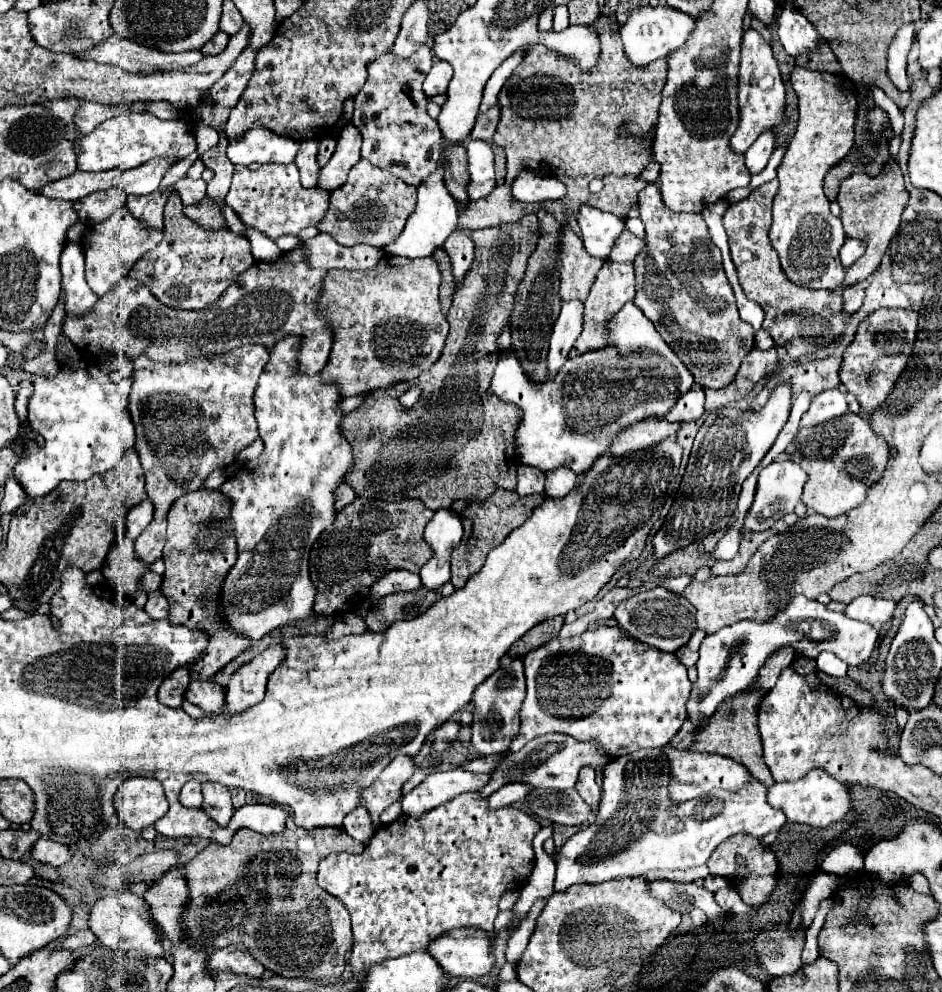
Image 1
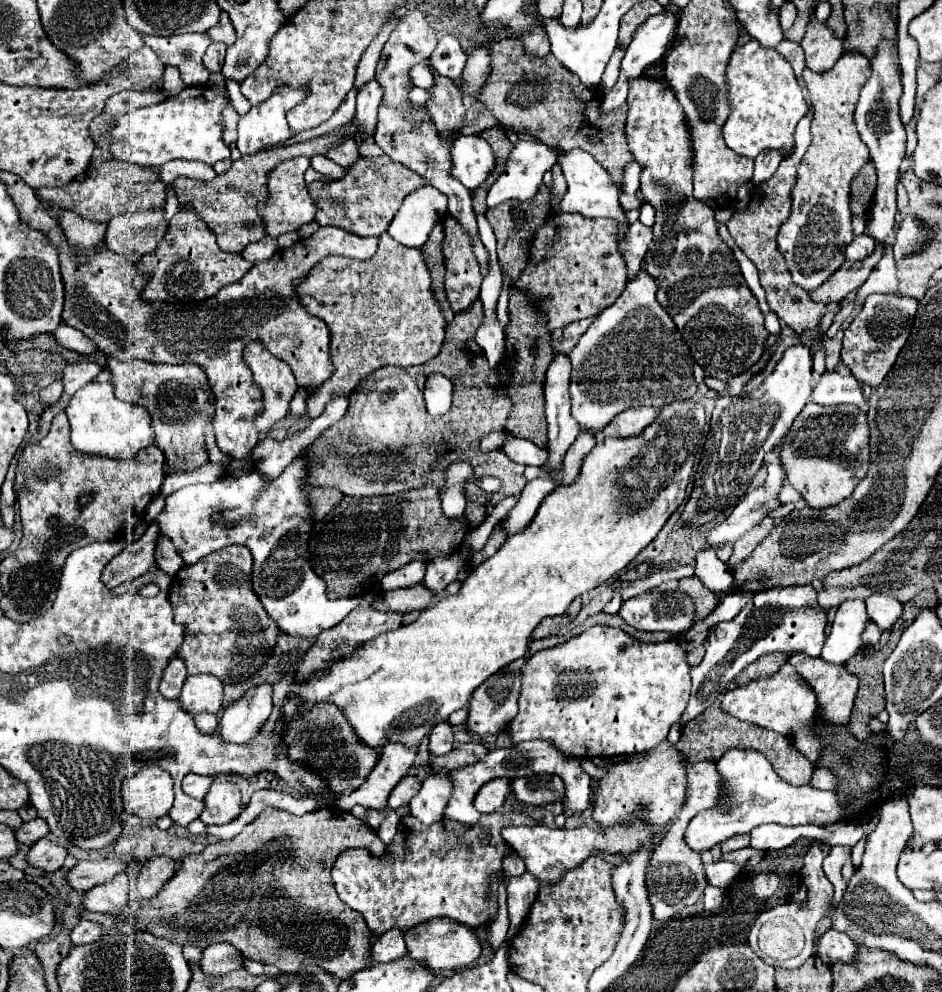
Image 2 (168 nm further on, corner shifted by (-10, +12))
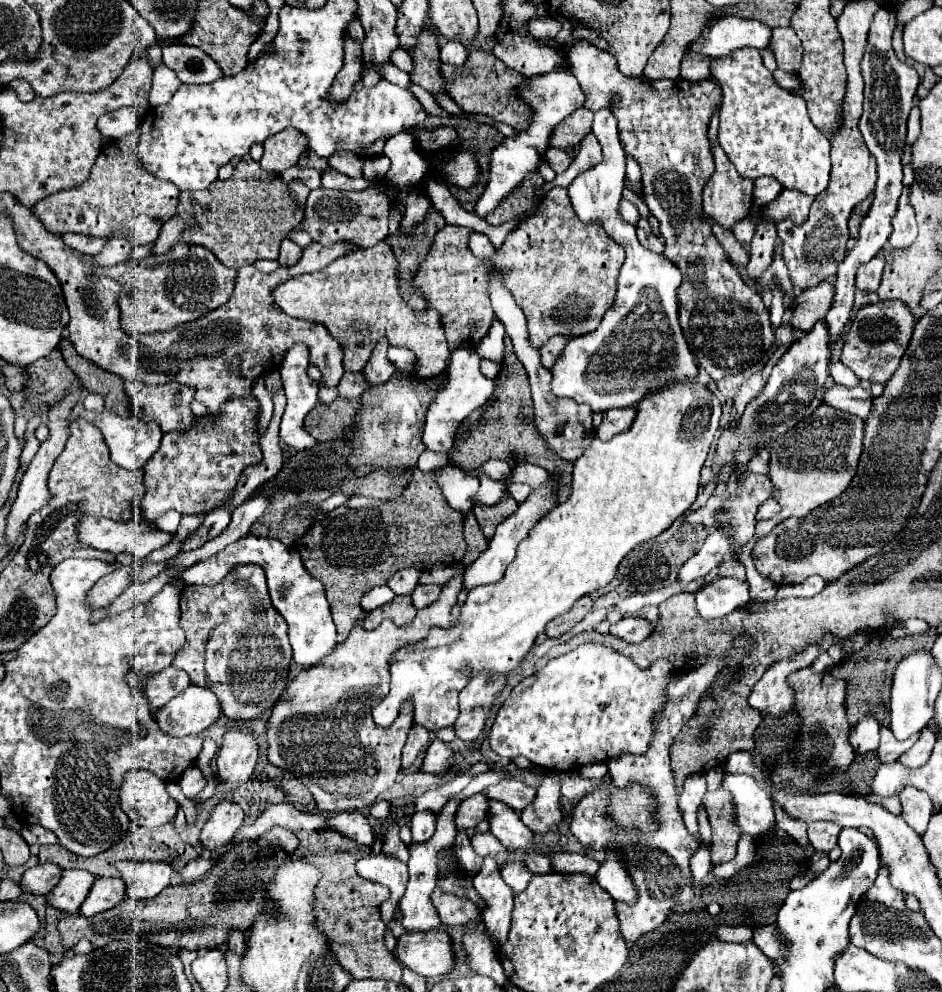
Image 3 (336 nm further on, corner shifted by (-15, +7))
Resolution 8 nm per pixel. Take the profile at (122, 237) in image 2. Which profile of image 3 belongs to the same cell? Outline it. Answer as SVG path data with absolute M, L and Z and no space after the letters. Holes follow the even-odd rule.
M112 237L106 241L104 249L94 255L94 261L98 267L110 267L116 263L124 263L128 261L132 251L132 245L128 245L128 241L124 241L124 237Z

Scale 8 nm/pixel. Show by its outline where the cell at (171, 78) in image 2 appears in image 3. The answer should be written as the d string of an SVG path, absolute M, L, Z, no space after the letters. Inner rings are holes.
M158 65L154 69L154 77L152 77L150 105L156 107L162 103L168 103L178 87L180 87L180 79L172 73L172 69L168 69L166 65Z

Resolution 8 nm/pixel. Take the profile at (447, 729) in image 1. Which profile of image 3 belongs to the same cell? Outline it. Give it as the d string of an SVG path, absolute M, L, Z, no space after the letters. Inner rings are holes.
M434 739L426 749L426 757L422 761L420 771L432 775L444 775L452 767L452 763L454 763L454 753L448 747L448 743Z

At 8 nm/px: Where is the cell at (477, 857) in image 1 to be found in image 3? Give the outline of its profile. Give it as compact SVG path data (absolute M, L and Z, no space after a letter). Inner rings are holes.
M434 889L432 903L444 925L464 925L464 921L476 921L476 907L470 901L460 901L458 897L448 897L448 893Z

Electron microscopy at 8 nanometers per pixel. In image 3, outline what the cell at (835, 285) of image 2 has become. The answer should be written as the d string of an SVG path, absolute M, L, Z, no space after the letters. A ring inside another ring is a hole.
M824 281L812 289L802 291L796 297L796 303L792 305L790 325L794 329L808 331L820 317L826 317L830 307L832 307L832 285Z

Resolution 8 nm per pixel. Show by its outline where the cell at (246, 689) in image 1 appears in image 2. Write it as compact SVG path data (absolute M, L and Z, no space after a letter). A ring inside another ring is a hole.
M269 682L257 684L245 692L243 698L231 702L219 722L223 740L245 744L265 724L273 710L273 686Z

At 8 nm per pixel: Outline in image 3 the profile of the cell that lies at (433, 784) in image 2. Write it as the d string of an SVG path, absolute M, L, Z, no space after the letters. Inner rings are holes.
M432 811L416 813L410 821L410 829L412 829L412 843L426 843L434 835L436 817L432 815Z

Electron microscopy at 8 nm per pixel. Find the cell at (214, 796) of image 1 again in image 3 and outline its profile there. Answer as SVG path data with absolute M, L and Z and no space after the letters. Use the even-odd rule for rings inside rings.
M222 801L210 813L208 823L200 833L200 843L208 851L220 851L224 845L232 843L234 833L244 821L244 811L240 805Z

